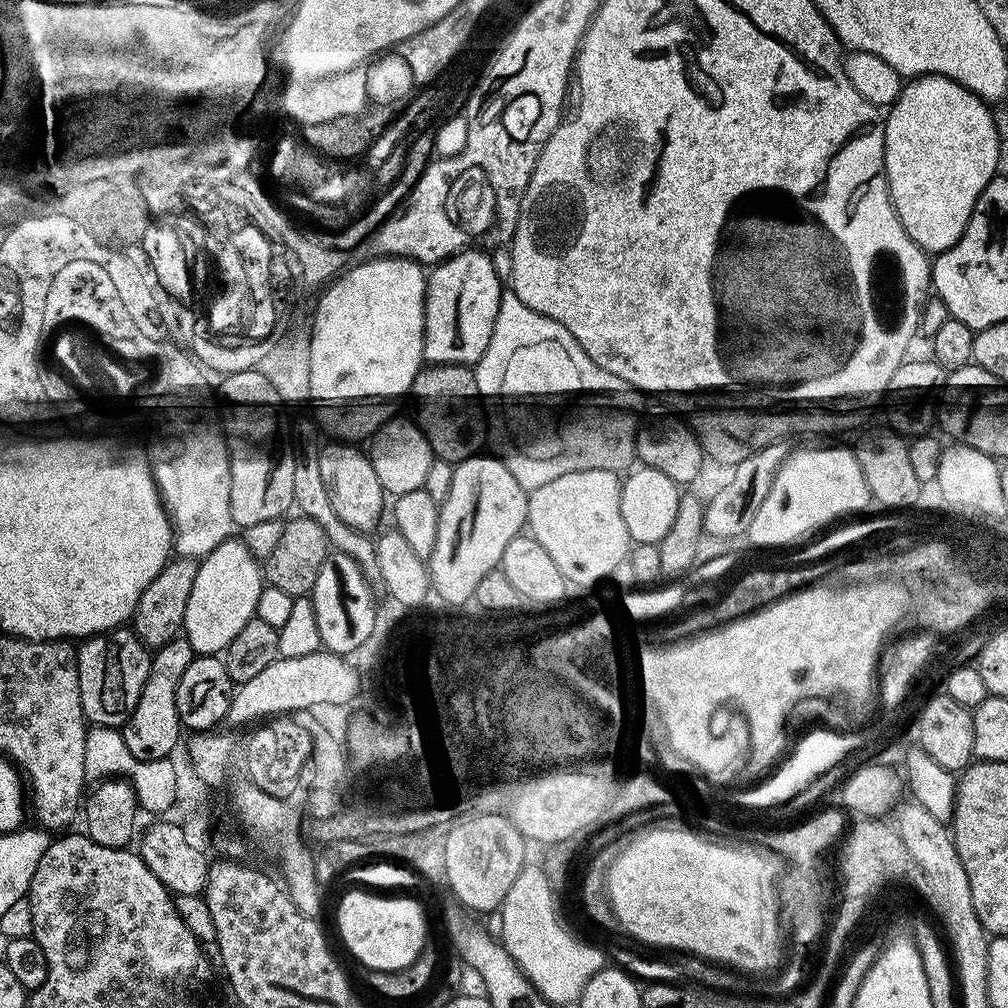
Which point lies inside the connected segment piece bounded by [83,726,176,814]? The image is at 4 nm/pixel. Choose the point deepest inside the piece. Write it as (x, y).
(107, 757)

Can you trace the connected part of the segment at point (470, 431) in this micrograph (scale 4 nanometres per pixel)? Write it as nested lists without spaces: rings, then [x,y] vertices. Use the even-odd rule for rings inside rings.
[[[428,364],[421,367],[414,378],[410,400],[416,403],[414,419],[424,432],[424,437],[430,442],[433,457],[437,460],[448,460],[453,466],[461,460],[477,455],[488,436],[488,428],[484,425],[484,408],[482,397],[478,390],[475,371],[462,364]]]

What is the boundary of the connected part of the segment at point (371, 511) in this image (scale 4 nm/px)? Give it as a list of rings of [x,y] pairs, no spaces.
[[[325,443],[319,452],[318,466],[321,467],[322,482],[325,483],[337,521],[365,534],[373,533],[371,531],[374,529],[377,531],[382,514],[386,512],[386,493],[367,453],[348,444]]]

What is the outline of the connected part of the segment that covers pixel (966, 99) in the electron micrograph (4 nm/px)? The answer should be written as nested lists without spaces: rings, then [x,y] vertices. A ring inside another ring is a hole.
[[[917,76],[909,79],[901,87],[900,96],[896,103],[887,109],[886,119],[884,120],[884,173],[888,175],[888,192],[892,195],[892,204],[896,208],[896,213],[906,230],[906,234],[910,234],[913,242],[929,254],[944,252],[950,246],[954,246],[954,242],[958,242],[958,238],[963,234],[970,214],[974,210],[974,202],[978,202],[982,190],[991,182],[993,176],[997,175],[999,130],[997,128],[997,117],[988,108],[991,107],[981,96],[975,96],[966,86],[962,86],[950,78],[945,76]]]

